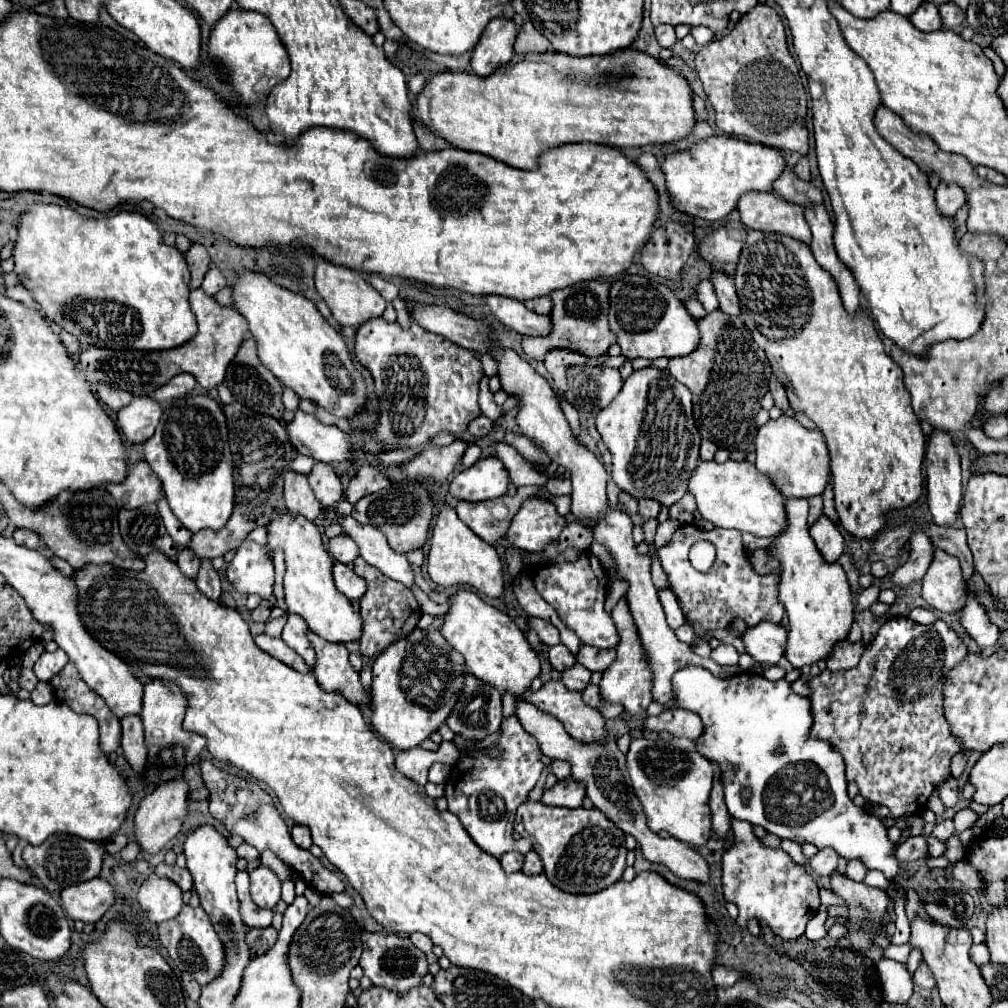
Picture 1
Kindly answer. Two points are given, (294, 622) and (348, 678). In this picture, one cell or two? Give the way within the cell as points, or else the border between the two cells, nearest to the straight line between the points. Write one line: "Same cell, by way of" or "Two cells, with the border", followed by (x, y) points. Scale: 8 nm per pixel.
Two cells, with the border (310, 636), (311, 643), (314, 647), (316, 655), (314, 669), (312, 670)

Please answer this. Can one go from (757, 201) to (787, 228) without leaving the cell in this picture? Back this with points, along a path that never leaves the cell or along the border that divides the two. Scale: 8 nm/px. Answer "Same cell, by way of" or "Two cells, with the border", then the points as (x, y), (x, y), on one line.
Same cell, by way of (772, 219)

